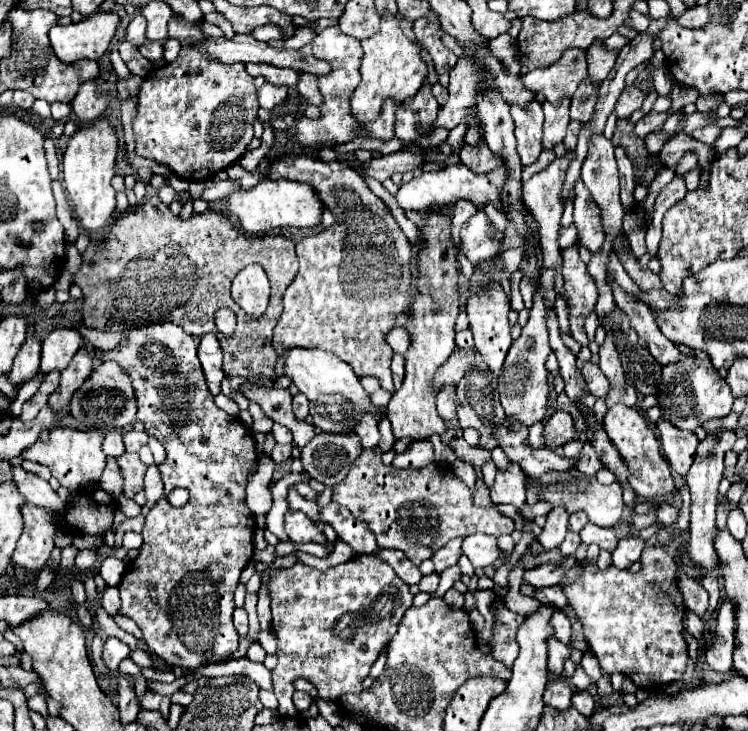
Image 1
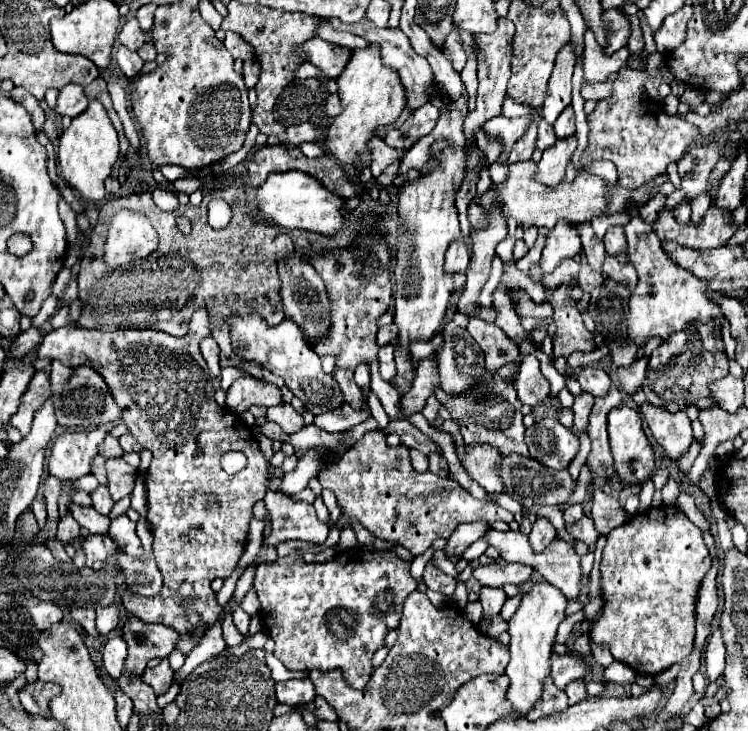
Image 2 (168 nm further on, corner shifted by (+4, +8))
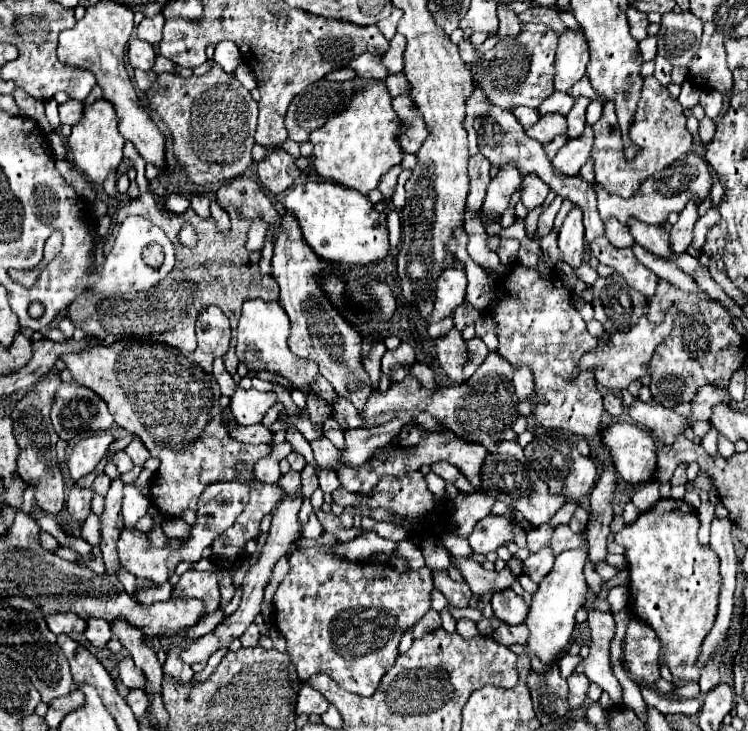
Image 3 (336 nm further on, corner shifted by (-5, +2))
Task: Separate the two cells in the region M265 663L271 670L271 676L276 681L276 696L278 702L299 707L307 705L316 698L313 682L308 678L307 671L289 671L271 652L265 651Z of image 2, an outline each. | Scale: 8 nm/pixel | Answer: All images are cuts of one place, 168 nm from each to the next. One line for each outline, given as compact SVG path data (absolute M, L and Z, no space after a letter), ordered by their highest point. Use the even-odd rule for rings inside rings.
M265 651L265 663L267 663L267 667L271 670L271 676L273 677L276 683L282 683L284 681L289 681L289 679L304 679L308 677L307 671L300 671L296 673L295 671L289 671L285 666L273 655L271 652Z
M308 677L276 683L275 689L278 702L293 707L307 705L316 698L315 687Z

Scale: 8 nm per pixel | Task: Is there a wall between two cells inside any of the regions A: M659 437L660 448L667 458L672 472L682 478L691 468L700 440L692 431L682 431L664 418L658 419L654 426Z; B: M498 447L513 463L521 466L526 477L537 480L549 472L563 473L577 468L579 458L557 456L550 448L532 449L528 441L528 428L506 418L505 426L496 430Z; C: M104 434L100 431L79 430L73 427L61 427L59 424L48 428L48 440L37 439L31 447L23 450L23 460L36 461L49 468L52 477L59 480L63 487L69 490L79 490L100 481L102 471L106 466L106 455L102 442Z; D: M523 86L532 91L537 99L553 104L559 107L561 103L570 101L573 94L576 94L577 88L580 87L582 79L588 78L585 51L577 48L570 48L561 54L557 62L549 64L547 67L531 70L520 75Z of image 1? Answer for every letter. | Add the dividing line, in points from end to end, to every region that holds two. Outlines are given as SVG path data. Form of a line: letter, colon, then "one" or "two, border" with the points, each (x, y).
A: one
B: one
C: one
D: one

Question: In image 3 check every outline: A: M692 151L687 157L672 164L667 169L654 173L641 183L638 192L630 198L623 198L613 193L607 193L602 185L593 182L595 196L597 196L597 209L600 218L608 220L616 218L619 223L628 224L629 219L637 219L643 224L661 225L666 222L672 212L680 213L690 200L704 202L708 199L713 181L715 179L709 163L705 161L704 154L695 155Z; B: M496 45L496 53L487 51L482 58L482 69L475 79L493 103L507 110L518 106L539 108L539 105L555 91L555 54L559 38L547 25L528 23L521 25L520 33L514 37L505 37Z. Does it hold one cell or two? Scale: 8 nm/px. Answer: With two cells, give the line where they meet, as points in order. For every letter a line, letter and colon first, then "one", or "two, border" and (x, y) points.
A: one
B: one

